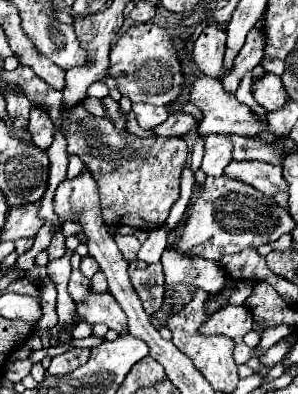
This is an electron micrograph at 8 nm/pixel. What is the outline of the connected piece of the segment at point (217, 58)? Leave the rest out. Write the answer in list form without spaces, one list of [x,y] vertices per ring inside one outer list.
[[[210,23],[198,35],[194,43],[194,61],[200,71],[208,77],[220,77],[222,61],[224,61],[224,45],[226,45],[226,31],[218,23]]]

